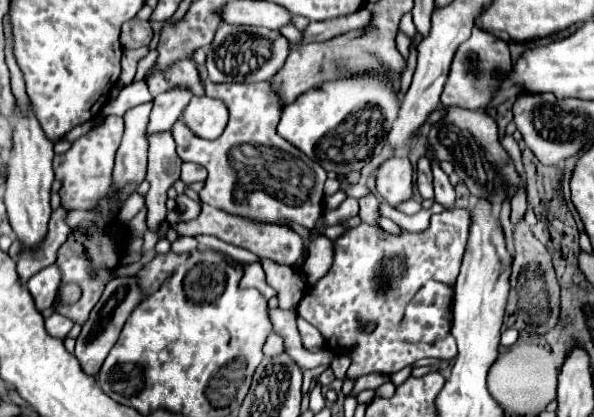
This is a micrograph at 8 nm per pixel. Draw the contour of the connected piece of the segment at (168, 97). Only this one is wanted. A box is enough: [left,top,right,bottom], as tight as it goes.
[147,89,191,137]

